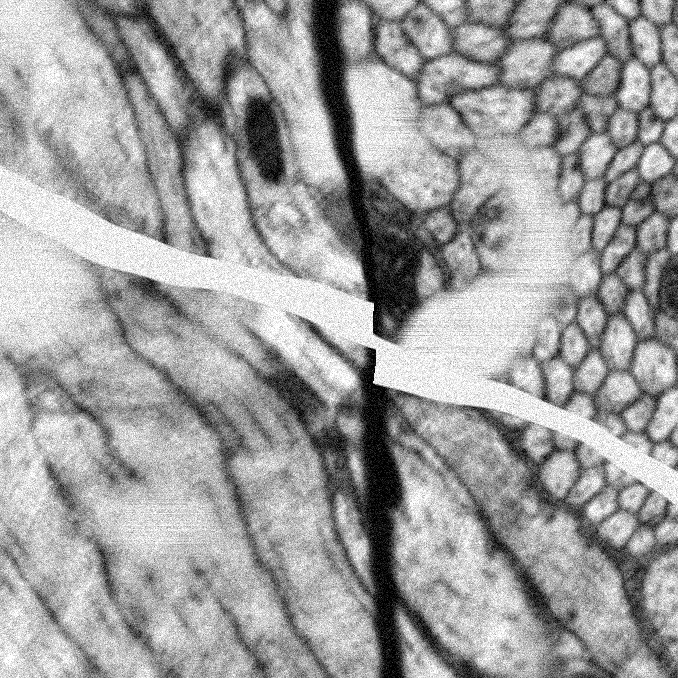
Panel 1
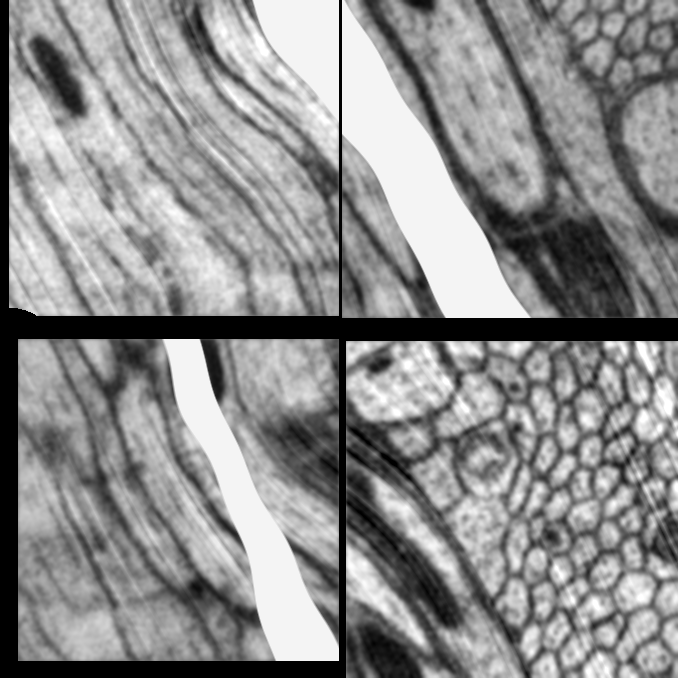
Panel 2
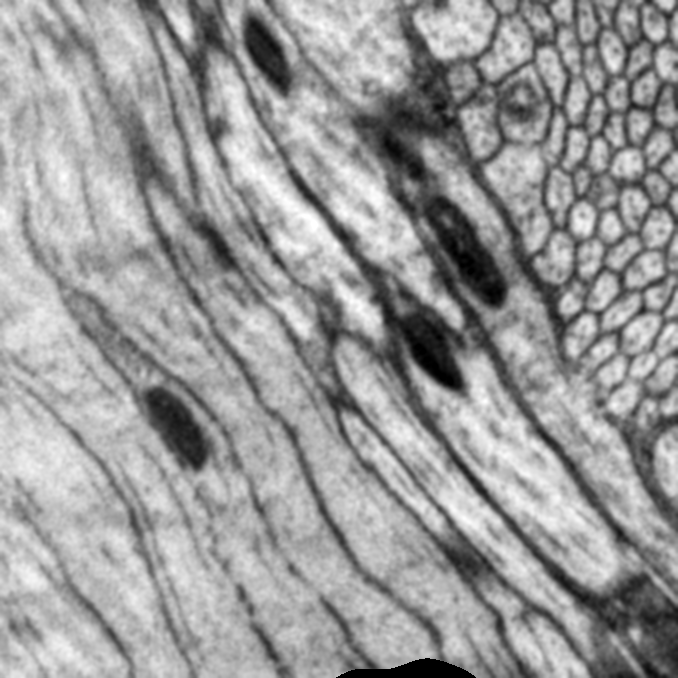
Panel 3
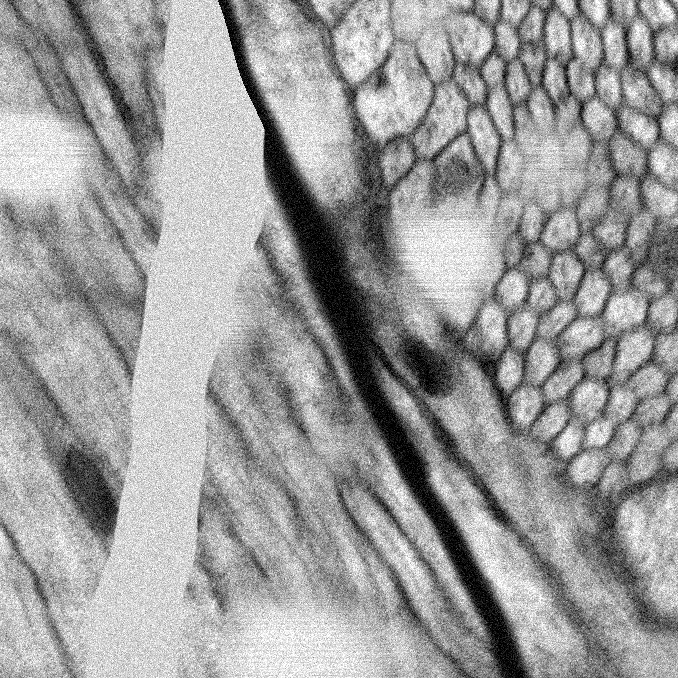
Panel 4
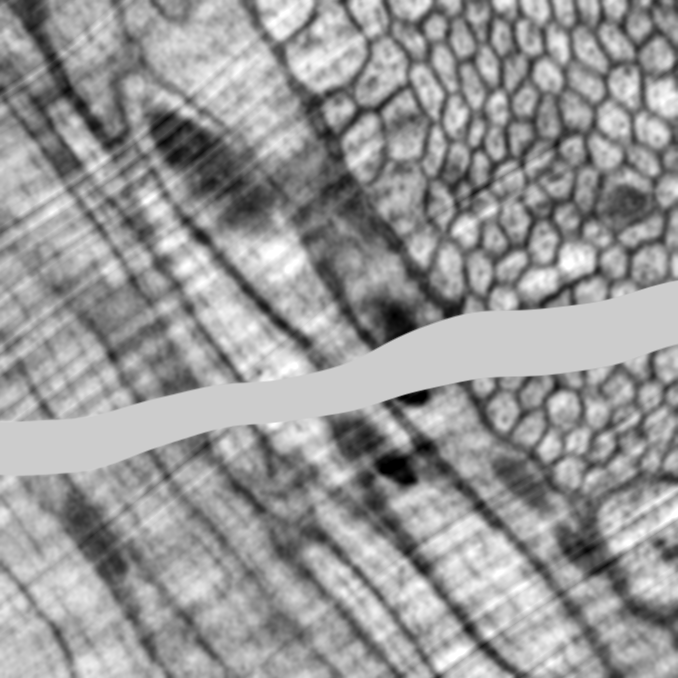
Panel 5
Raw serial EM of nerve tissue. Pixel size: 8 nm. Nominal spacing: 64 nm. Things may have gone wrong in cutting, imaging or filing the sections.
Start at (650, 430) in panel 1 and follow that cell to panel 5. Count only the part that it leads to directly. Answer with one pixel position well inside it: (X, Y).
(592, 294)

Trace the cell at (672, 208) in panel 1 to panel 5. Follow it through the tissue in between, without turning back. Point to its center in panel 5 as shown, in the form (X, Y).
(580, 115)

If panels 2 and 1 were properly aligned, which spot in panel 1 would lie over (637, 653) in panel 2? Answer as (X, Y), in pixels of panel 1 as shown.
(674, 429)

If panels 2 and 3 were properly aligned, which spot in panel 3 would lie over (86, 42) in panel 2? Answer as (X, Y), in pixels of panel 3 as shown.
(202, 392)

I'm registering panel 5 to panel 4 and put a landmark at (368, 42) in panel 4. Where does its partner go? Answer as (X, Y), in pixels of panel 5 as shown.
(292, 2)

